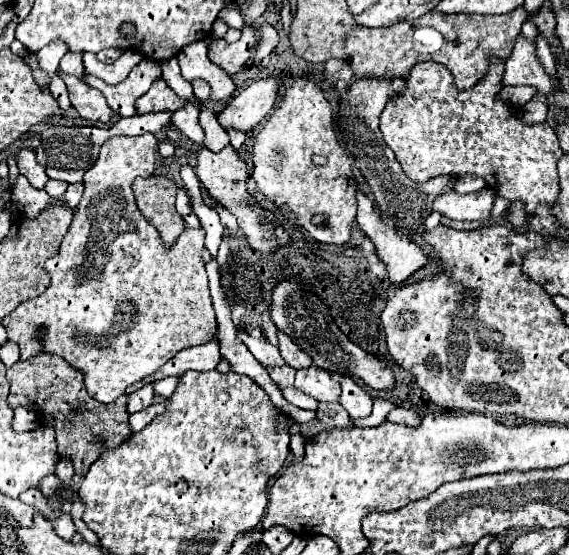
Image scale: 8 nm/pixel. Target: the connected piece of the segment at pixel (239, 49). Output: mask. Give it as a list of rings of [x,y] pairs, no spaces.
[[[245,25],[243,35],[237,43],[227,43],[227,41],[219,39],[215,45],[209,47],[211,61],[217,63],[219,67],[223,67],[225,71],[229,71],[229,75],[233,77],[243,65],[247,65],[247,61],[251,57],[255,31],[257,31],[255,25]]]

